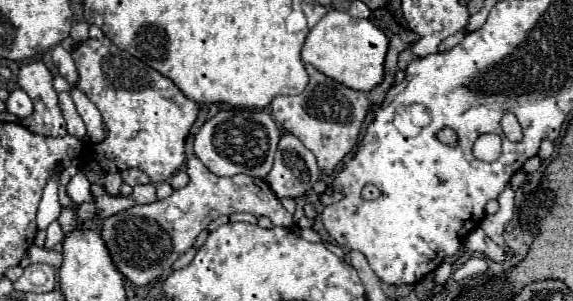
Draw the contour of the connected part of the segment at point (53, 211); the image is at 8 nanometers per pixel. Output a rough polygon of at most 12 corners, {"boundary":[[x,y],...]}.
{"boundary":[[57,172],[47,182],[37,210],[37,230],[57,220]]}

